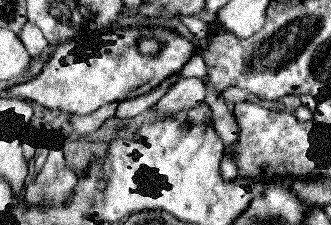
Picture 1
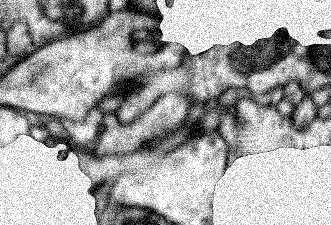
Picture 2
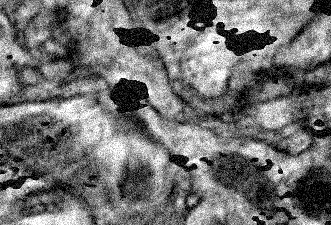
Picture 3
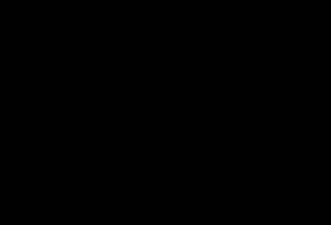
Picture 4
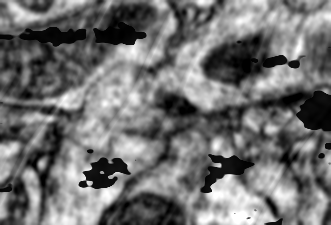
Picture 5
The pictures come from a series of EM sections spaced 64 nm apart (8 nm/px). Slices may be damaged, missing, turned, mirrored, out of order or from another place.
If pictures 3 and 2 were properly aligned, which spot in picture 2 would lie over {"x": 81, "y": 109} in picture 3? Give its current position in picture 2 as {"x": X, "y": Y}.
{"x": 73, "y": 102}

